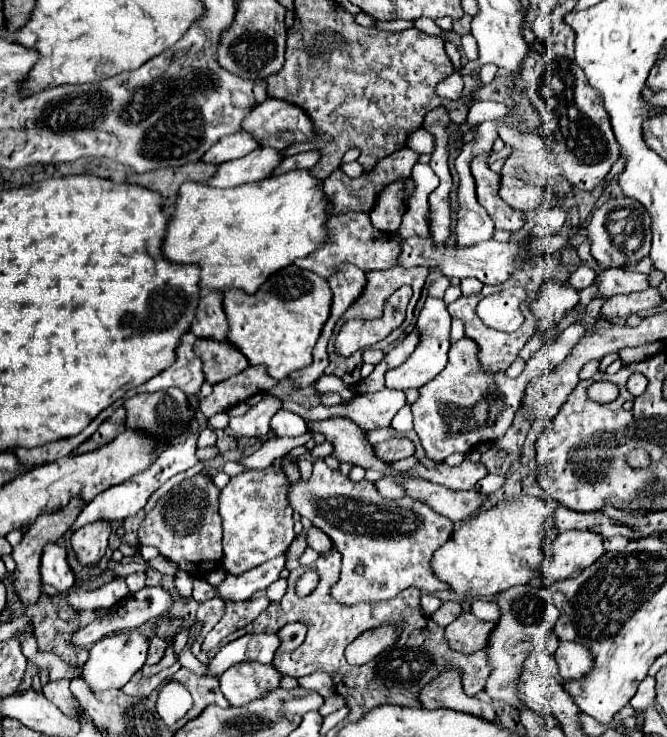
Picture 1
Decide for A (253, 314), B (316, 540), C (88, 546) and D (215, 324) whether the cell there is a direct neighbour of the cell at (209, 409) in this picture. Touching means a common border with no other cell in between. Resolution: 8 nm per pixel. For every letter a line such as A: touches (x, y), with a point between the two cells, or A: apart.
A: touches (265, 370)
B: apart
C: apart
D: apart

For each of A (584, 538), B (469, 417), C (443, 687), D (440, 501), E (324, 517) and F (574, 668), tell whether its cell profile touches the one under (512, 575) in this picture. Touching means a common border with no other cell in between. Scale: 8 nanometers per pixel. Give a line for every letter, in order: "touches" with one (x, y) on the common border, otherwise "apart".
A: touches (544, 554)
B: apart
C: apart
D: touches (470, 516)
E: touches (432, 557)
F: apart

